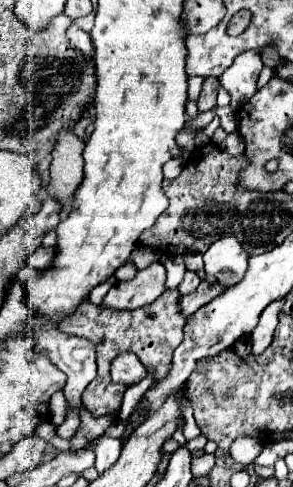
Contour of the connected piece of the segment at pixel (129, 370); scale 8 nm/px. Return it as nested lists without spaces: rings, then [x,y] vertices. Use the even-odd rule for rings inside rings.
[[[120,353],[112,361],[112,381],[116,383],[126,383],[126,385],[136,385],[138,381],[144,379],[144,365],[140,359],[136,359],[134,353]]]

